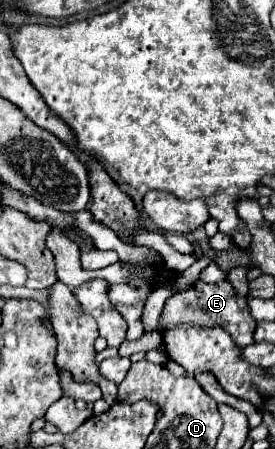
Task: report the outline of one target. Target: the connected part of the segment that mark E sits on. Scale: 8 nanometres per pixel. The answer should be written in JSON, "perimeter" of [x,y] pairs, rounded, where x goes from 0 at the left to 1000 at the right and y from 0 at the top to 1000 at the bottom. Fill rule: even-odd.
{"perimeter":[[[713,626],[698,644],[625,657],[604,670],[604,684],[596,684],[596,697],[582,710],[582,737],[604,737],[647,719],[705,719],[705,724],[735,724],[735,728],[800,724],[844,746],[844,755],[858,759],[865,773],[902,773],[924,764],[931,715],[909,702],[902,666],[887,657],[865,657],[829,626],[793,626],[793,630]]]}

